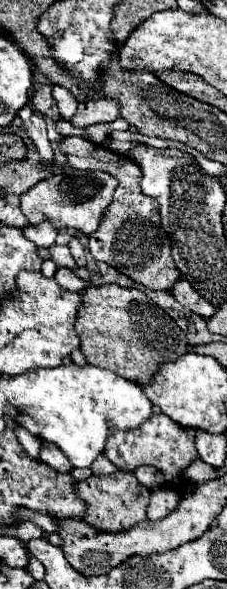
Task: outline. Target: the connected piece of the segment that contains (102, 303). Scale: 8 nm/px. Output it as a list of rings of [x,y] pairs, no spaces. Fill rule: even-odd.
[[[104,284],[86,288],[82,292],[82,300],[84,306],[78,312],[76,332],[82,342],[82,354],[94,366],[108,368],[122,378],[146,386],[158,372],[162,360],[178,360],[188,352],[188,338],[178,324],[136,288]],[[158,352],[164,354],[158,356]]]

